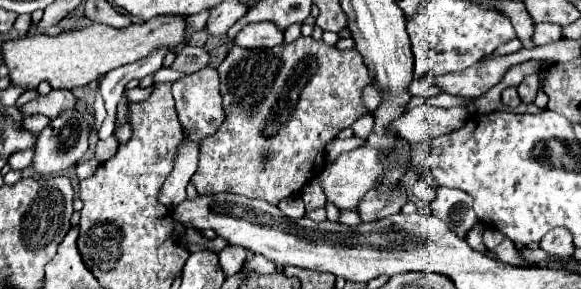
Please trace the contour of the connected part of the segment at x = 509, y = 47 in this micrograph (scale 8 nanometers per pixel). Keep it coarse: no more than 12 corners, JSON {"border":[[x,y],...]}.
{"border":[[519,38],[505,42],[487,58],[505,56],[523,48]]}

